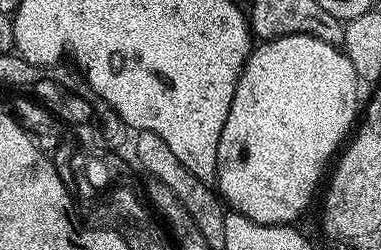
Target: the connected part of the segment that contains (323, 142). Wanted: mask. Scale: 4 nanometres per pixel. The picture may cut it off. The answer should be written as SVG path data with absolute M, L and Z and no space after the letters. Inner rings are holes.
M284 36L283 38L275 38L274 40L258 43L253 51L250 52L249 61L245 63L239 82L235 86L235 98L231 98L231 110L227 114L227 122L223 122L223 134L219 134L215 188L222 201L232 211L243 214L260 224L283 224L289 226L297 222L293 220L299 219L308 210L309 203L312 202L313 195L317 192L317 183L320 182L321 175L323 175L323 180L335 153L342 147L343 141L350 135L351 129L358 119L357 87L359 87L359 81L355 74L355 66L351 66L351 58L347 58L345 51L338 45L319 42L319 38L311 38L310 36Z

